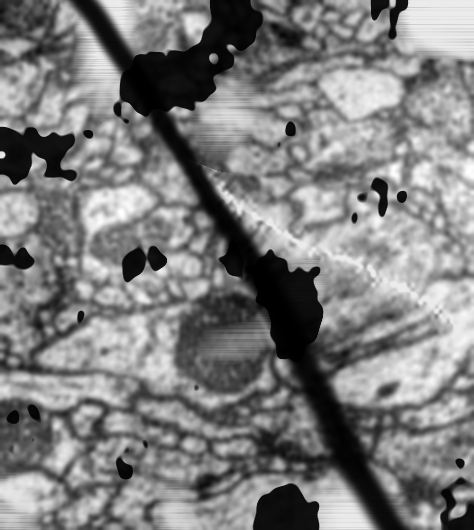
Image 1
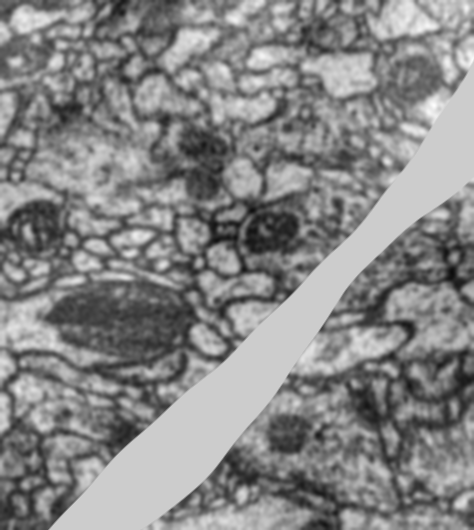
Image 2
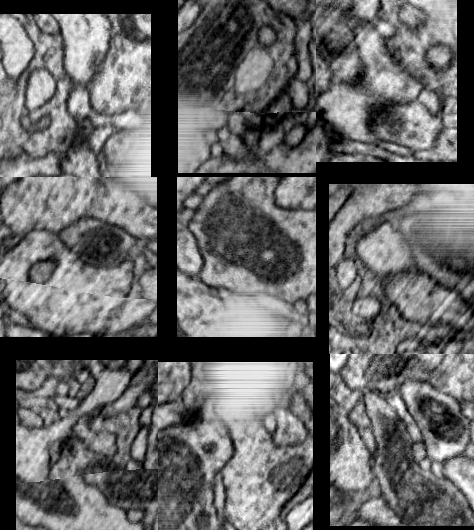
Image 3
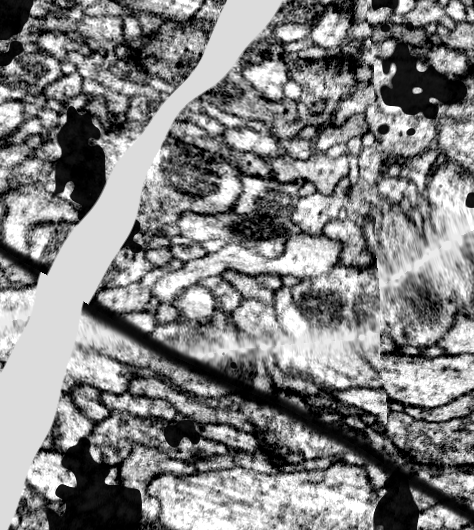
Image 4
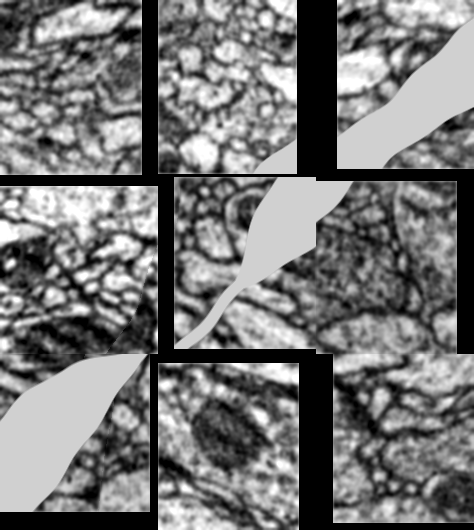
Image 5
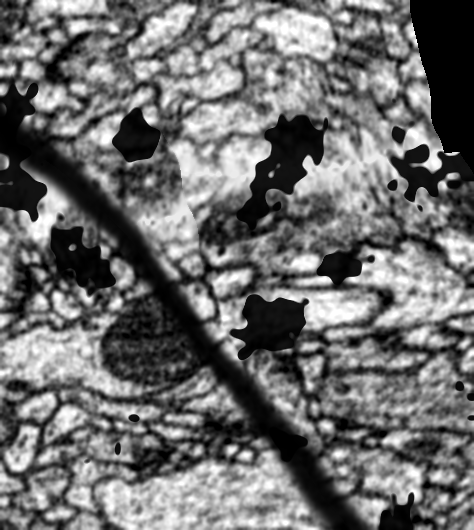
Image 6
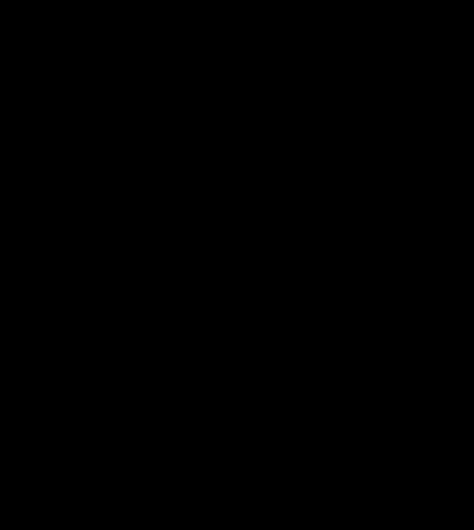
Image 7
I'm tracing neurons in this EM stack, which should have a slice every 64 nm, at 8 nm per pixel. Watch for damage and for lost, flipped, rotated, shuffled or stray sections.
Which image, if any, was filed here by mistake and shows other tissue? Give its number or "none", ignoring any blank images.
3

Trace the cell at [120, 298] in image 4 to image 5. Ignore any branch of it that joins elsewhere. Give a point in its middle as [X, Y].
[54, 297]

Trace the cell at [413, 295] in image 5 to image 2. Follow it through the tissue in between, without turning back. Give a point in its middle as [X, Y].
[454, 255]

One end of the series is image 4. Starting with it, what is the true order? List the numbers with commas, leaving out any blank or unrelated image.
4, 1, 6, 2, 5

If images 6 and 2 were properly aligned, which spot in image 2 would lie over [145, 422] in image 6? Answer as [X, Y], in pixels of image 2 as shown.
[121, 398]

